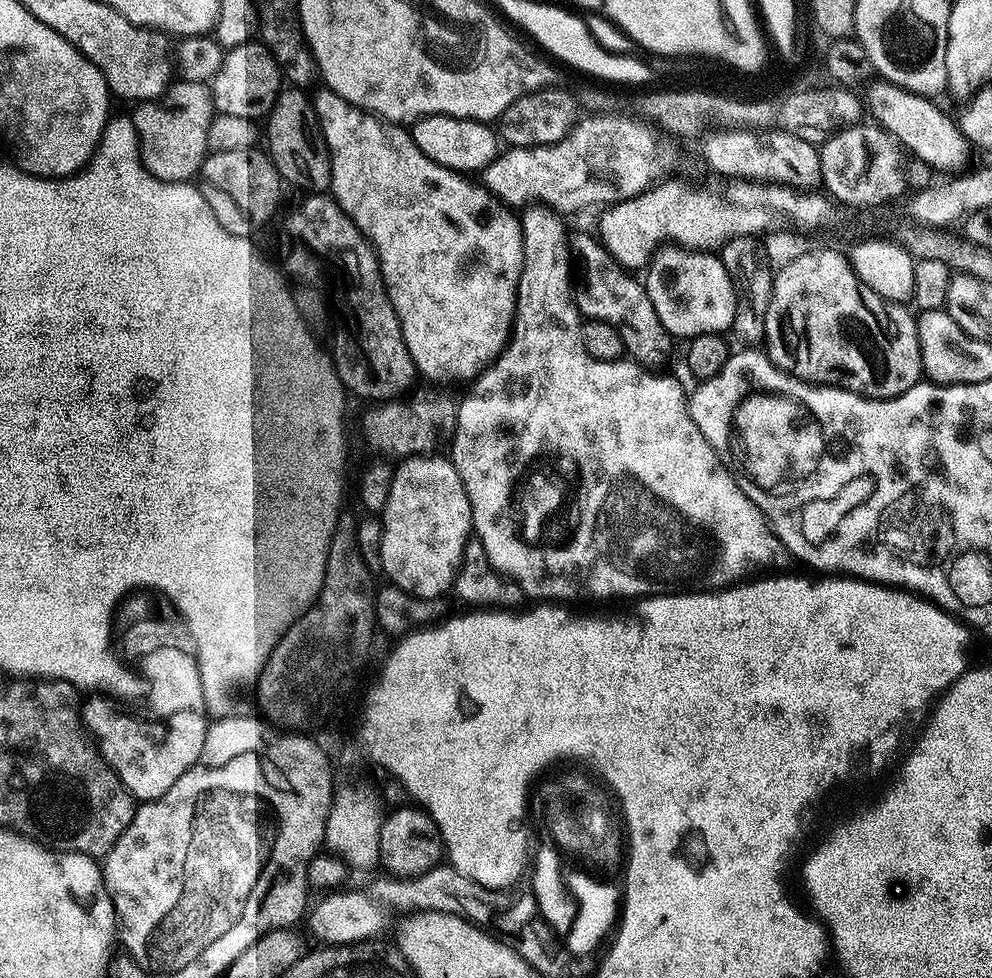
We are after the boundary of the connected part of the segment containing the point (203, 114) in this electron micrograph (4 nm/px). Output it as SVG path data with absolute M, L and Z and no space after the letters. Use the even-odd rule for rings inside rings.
M180 80L173 83L164 95L152 100L142 100L131 109L132 125L136 139L140 141L140 161L154 178L166 182L188 182L199 173L204 157L209 155L208 130L214 115L212 90L207 83L199 80Z

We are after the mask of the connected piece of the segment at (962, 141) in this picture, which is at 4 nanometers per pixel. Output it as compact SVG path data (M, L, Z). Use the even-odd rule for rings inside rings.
M876 83L867 89L869 90L868 96L866 95L867 109L870 114L872 112L875 123L889 133L901 149L909 148L922 163L929 164L936 172L960 174L969 167L967 164L972 152L974 153L973 145L964 137L964 131L960 129L959 123L953 117L951 120L936 105L935 99L915 96L913 92L908 92L896 84Z

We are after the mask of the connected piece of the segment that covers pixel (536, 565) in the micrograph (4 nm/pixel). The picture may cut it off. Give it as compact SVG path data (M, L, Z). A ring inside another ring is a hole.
M525 207L522 212L522 227L524 230L524 269L520 271L520 281L516 283L516 302L514 305L514 323L512 326L512 335L504 351L471 381L468 393L464 396L464 401L456 408L456 433L452 436L452 452L450 451L450 459L452 464L458 470L458 478L462 478L462 486L466 490L466 494L470 498L470 506L472 507L472 530L475 539L482 542L482 550L486 550L486 558L490 558L492 567L500 573L501 576L509 579L512 583L519 586L524 592L525 597L531 598L536 602L568 602L564 600L580 600L583 596L593 596L596 600L616 600L619 596L636 596L635 598L647 598L653 594L659 593L661 590L719 590L727 588L731 585L747 581L749 578L755 577L757 574L767 573L769 570L776 570L784 559L789 559L789 552L784 548L784 544L776 536L776 531L769 524L762 510L754 502L750 502L750 498L740 489L733 469L720 461L720 452L710 446L710 442L702 434L702 430L698 430L698 426L694 422L690 411L690 400L684 396L684 388L672 376L655 376L655 371L649 370L645 365L637 364L631 358L621 358L618 360L595 360L593 356L586 350L584 345L584 333L582 331L582 317L576 298L574 295L574 287L572 288L572 268L574 269L574 257L570 251L570 232L564 229L563 215L557 214L552 208L546 212L531 212Z

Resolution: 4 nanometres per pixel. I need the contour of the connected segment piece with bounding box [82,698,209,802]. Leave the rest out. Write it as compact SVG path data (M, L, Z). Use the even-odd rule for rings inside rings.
M108 698L85 699L84 727L91 732L104 760L118 774L125 790L137 801L162 798L190 766L201 763L202 754L197 748L203 745L204 735L200 732L207 731L209 721L199 711L176 712L165 724L155 724L152 720L135 720L124 712L116 712L112 704L115 703Z

